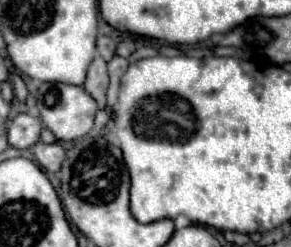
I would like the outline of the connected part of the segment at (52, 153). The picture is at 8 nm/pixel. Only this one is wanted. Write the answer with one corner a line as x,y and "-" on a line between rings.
36,142
32,146
32,154
36,156
38,164
46,170
46,172
58,172
64,160
64,148
54,142
54,144
44,144
44,142

